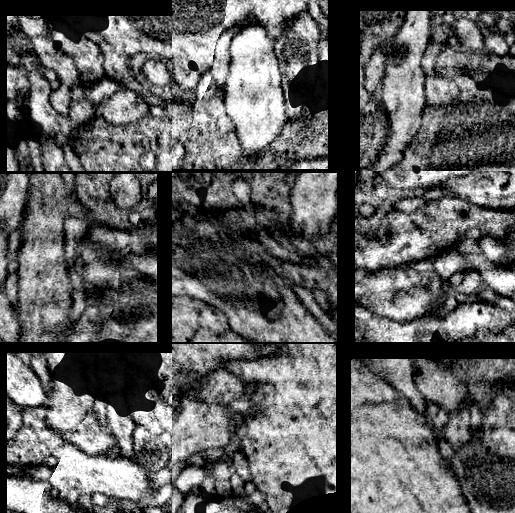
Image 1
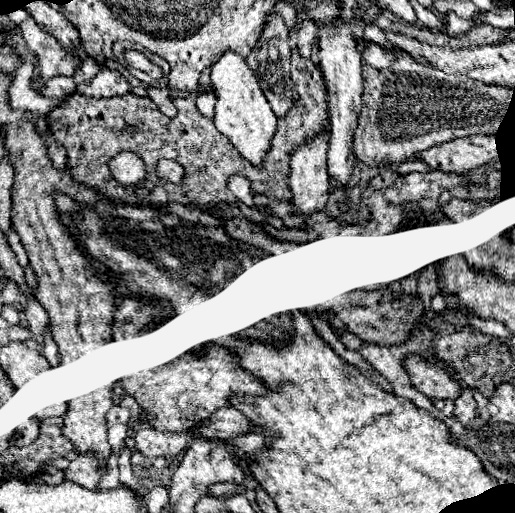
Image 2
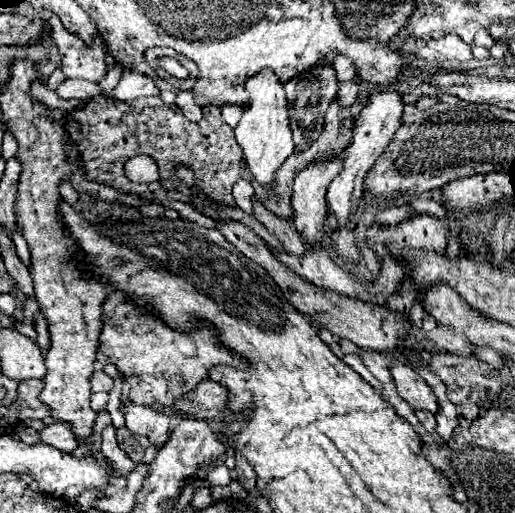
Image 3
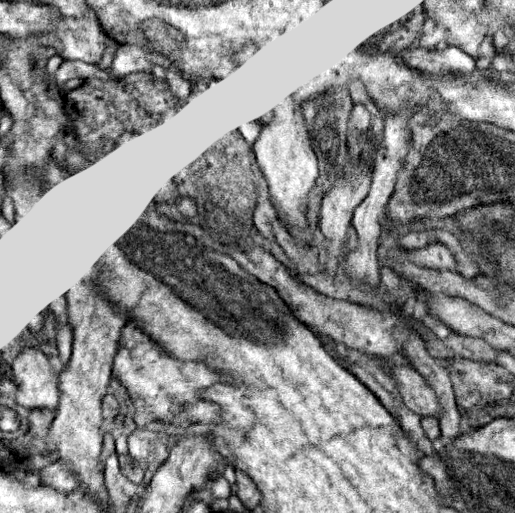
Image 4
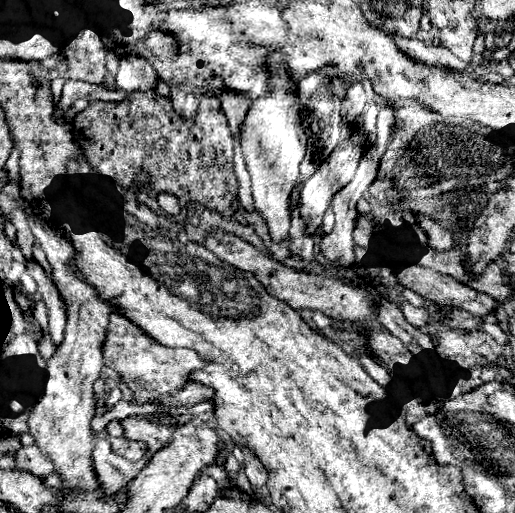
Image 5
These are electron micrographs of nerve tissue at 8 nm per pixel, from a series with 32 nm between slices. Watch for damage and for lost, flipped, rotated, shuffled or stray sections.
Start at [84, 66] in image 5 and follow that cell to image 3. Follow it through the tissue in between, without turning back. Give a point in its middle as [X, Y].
[80, 62]

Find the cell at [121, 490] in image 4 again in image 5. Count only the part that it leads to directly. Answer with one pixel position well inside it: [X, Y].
[117, 474]

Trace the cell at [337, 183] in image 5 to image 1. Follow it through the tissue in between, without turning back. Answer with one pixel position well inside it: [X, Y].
[314, 200]

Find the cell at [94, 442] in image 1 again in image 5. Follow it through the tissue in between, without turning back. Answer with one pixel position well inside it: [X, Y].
[28, 458]

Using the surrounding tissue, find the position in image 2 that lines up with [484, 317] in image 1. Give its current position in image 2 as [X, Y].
[472, 344]

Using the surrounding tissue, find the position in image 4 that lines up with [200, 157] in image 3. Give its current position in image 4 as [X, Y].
[217, 174]

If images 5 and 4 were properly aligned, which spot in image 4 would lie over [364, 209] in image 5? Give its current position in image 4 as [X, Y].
[386, 225]

